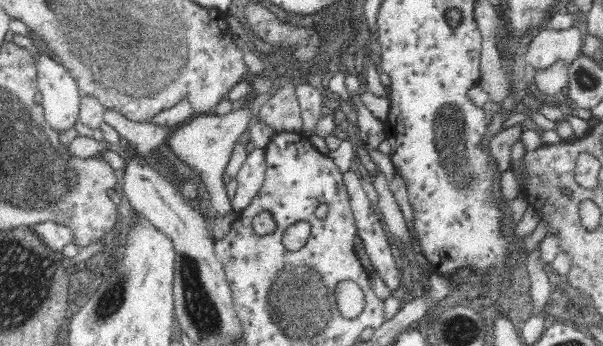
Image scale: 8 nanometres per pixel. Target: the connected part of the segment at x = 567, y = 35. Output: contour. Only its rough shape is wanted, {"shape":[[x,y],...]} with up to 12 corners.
{"shape":[[545,27],[527,47],[528,65],[542,70],[585,51],[584,29]]}

